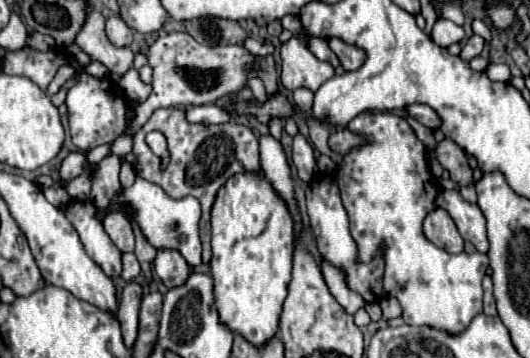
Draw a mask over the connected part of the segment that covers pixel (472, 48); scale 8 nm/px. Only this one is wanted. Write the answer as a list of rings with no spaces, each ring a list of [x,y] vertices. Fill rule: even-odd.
[[[472,35],[472,37],[466,41],[466,45],[462,47],[460,57],[466,59],[466,61],[470,61],[470,59],[478,57],[478,55],[482,53],[482,49],[484,49],[484,39],[478,37],[478,35]]]

